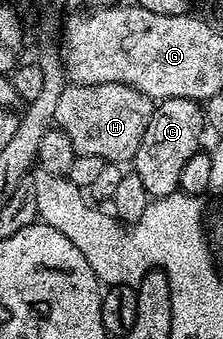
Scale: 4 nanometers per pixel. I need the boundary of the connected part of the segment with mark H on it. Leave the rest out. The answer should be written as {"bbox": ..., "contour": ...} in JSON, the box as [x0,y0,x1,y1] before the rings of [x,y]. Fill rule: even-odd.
{"bbox":[54,83,154,165],"contour":[[[107,83],[100,87],[100,99],[88,91],[75,91],[71,85],[65,86],[62,97],[58,97],[58,109],[54,120],[55,126],[70,137],[72,148],[77,156],[89,155],[102,157],[109,163],[124,165],[124,162],[135,160],[142,133],[154,110],[153,100],[147,99],[133,87],[124,83]]]}

